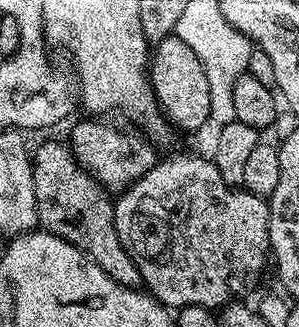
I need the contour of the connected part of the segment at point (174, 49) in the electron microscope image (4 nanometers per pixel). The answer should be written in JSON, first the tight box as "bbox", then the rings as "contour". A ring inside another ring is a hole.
{"bbox":[150,33,212,131],"contour":[[[175,33],[167,35],[151,48],[150,78],[159,110],[169,120],[177,119],[188,131],[196,131],[204,122],[209,122],[212,110],[206,69],[202,69],[202,61],[194,57],[194,49],[190,49],[190,45],[186,45],[186,41],[179,39]]]}

